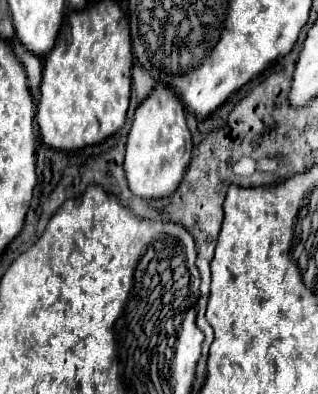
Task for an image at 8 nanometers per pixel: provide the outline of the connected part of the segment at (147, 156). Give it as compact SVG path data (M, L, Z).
M157 87L135 109L125 145L125 173L133 195L143 199L161 199L171 195L183 179L193 153L191 133L185 123L185 105L169 87Z

